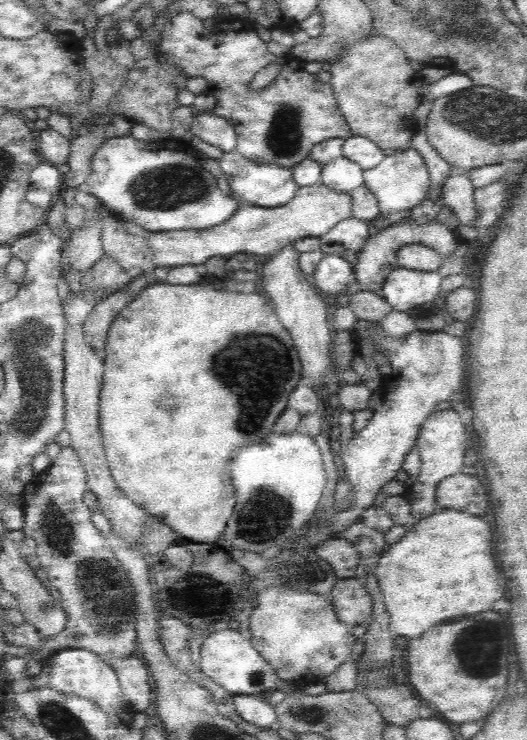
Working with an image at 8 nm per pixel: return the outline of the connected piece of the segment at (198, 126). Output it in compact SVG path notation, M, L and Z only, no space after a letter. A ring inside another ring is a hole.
M213 112L194 114L191 131L200 140L220 148L224 152L232 152L236 148L236 131L234 125Z

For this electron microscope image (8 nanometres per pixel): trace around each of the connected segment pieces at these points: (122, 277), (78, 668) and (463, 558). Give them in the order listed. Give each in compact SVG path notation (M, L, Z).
M104 256L90 270L82 274L81 281L89 292L105 290L108 293L113 293L118 289L126 288L131 278L116 260Z
M78 648L60 650L49 658L49 667L49 686L96 703L102 712L108 714L112 723L122 724L122 718L133 713L132 706L120 689L116 671L96 654Z
M440 509L414 522L398 542L384 549L374 572L394 636L420 638L426 628L442 620L492 610L492 604L504 596L504 588L498 582L490 538L492 528L486 520Z

